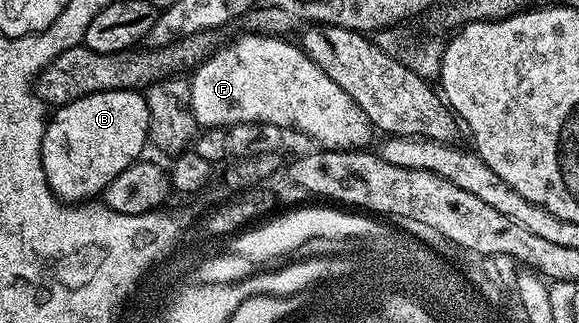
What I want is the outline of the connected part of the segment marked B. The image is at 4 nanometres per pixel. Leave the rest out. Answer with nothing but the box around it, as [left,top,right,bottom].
[42,90,149,204]

